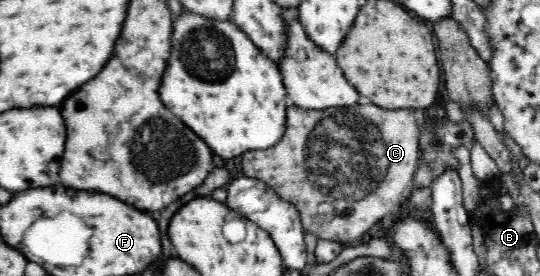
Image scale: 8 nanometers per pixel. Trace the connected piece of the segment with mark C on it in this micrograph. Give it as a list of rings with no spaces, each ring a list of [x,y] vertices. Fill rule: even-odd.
[[[290,104],[286,109],[286,121],[286,133],[276,147],[242,154],[243,175],[263,180],[284,201],[294,205],[300,214],[303,231],[316,239],[328,239],[343,245],[367,239],[371,227],[404,201],[413,183],[420,153],[419,137],[423,135],[414,113],[408,109],[380,109],[376,105],[312,110]]]

